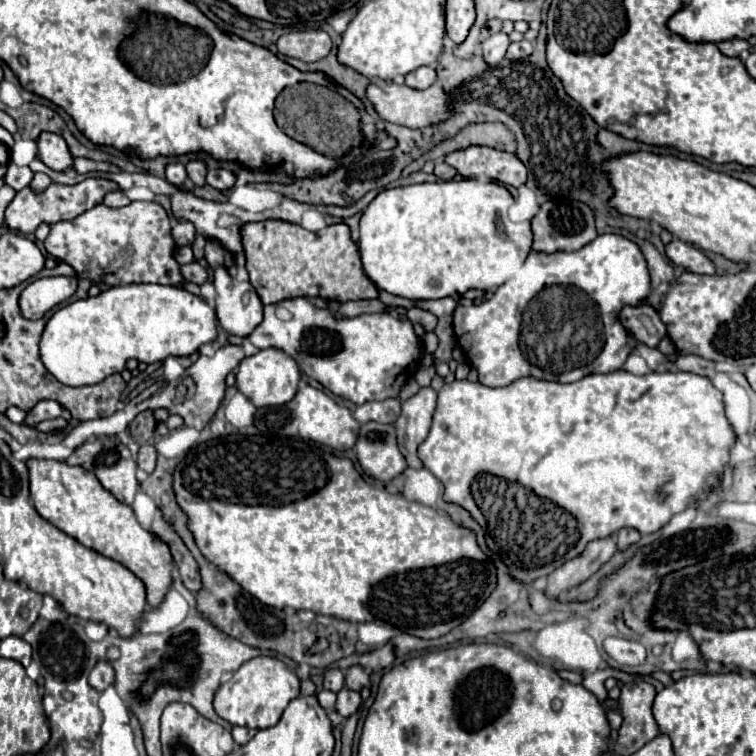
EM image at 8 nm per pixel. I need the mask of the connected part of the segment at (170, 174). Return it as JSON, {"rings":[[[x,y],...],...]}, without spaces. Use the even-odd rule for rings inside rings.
{"rings":[[[167,164],[165,166],[165,176],[171,184],[175,186],[183,186],[185,178],[187,178],[187,172],[185,172],[185,166],[183,164]]]}

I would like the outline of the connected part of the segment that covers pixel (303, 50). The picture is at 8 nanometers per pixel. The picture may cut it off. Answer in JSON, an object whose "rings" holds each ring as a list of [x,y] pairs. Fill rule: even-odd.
{"rings":[[[301,30],[279,38],[279,52],[303,62],[317,62],[331,50],[331,38],[325,30]]]}

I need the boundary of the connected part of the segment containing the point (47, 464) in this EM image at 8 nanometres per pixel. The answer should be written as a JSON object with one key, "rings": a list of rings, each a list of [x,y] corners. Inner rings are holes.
{"rings":[[[39,458],[27,460],[27,466],[31,480],[31,500],[37,512],[65,534],[77,538],[83,546],[129,568],[139,580],[143,580],[147,590],[147,604],[157,608],[173,584],[175,564],[169,546],[155,534],[147,532],[137,522],[133,508],[119,502],[109,490],[101,486],[95,474],[83,470],[81,466]]]}

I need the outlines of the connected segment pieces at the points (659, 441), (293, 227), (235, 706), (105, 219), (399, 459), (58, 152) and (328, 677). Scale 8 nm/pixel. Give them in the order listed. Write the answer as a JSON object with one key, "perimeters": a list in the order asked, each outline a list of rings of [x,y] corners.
{"perimeters":[[[[615,370],[609,374],[589,374],[577,382],[561,384],[539,380],[533,376],[521,378],[505,388],[489,388],[479,382],[453,380],[439,390],[437,410],[433,416],[433,426],[429,436],[419,446],[417,454],[425,468],[429,468],[445,486],[445,500],[455,502],[471,512],[471,516],[481,524],[487,536],[487,546],[493,552],[499,552],[511,574],[521,582],[533,582],[541,576],[549,576],[559,568],[567,558],[575,558],[587,542],[595,538],[605,538],[607,534],[617,532],[623,526],[631,526],[641,534],[657,532],[665,526],[673,514],[681,512],[699,500],[699,490],[709,494],[713,486],[719,484],[719,474],[729,466],[729,446],[735,444],[735,432],[725,418],[723,394],[711,384],[709,378],[689,374],[689,372],[649,372],[643,376],[631,374],[627,370]]],[[[285,220],[247,222],[241,226],[241,242],[245,250],[245,268],[249,282],[261,296],[263,304],[275,304],[283,298],[321,296],[339,302],[377,298],[377,286],[365,276],[357,244],[347,224],[331,224],[319,232],[309,232],[299,224]]],[[[257,656],[247,660],[233,676],[219,686],[213,706],[215,712],[233,726],[245,726],[251,730],[271,728],[279,722],[287,704],[299,696],[299,678],[281,660],[271,656]]],[[[131,202],[125,208],[107,208],[99,204],[75,220],[57,222],[45,240],[47,252],[59,262],[71,264],[81,278],[119,284],[183,284],[179,264],[173,258],[175,242],[171,238],[171,220],[157,202]]],[[[363,424],[357,436],[355,452],[363,472],[377,480],[393,480],[407,468],[407,462],[397,448],[393,424]]],[[[41,132],[37,138],[37,148],[39,148],[39,158],[49,168],[63,172],[73,166],[73,156],[69,154],[69,148],[59,134]]],[[[329,668],[325,672],[325,688],[331,692],[339,692],[345,686],[345,674],[339,668]]]]}

